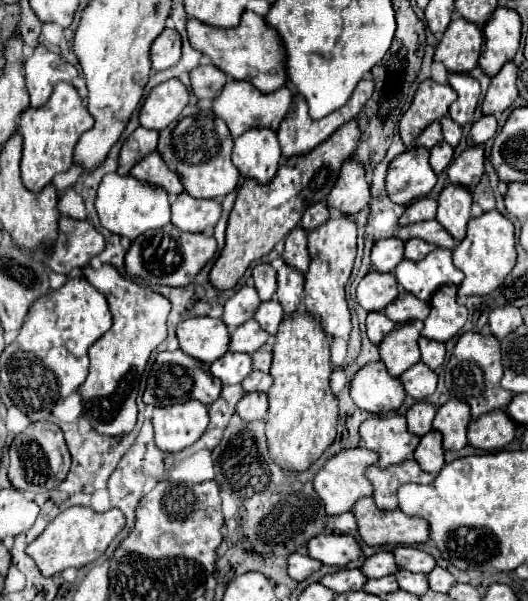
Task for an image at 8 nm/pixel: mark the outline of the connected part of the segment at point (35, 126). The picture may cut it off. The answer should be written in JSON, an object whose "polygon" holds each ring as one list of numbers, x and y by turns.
{"polygon":[[58,82,52,90,50,100,40,108,26,108,20,114,18,132,24,138,24,152,22,152,22,182,28,190,40,192,46,184,52,182,56,174,66,172,74,164,74,146,80,136,92,128,92,116,88,114,86,106,82,104,76,88,66,82]]}

